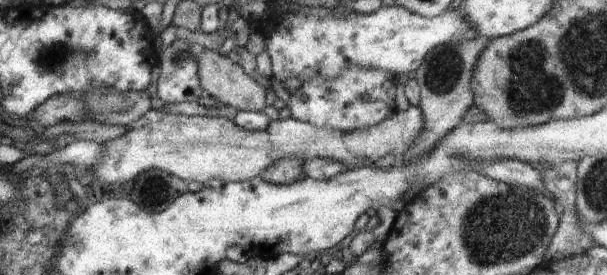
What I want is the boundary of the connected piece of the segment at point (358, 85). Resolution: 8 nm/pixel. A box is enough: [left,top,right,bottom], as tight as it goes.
[287,66,401,131]

